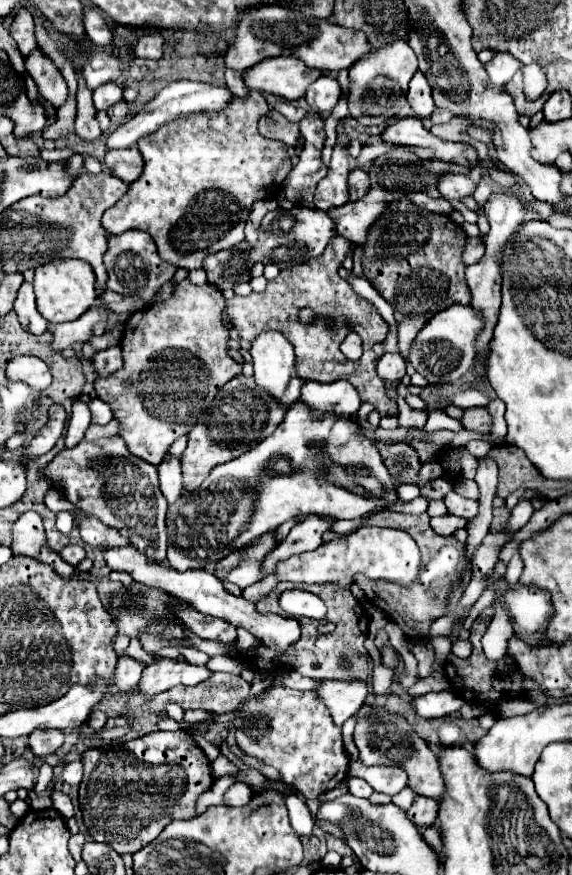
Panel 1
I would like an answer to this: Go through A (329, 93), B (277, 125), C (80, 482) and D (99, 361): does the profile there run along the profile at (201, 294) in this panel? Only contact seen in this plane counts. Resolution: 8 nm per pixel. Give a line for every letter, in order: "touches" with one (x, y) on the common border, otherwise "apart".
A: apart
B: apart
C: touches (133, 452)
D: touches (118, 369)

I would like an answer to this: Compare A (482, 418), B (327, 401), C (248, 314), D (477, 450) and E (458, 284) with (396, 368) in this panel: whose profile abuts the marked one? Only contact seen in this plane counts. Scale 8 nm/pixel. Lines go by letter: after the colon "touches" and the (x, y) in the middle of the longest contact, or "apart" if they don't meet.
A: apart
B: apart
C: touches (377, 372)
D: apart
E: touches (405, 362)

